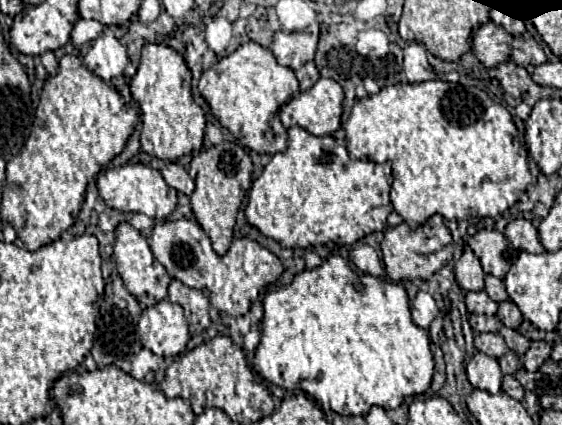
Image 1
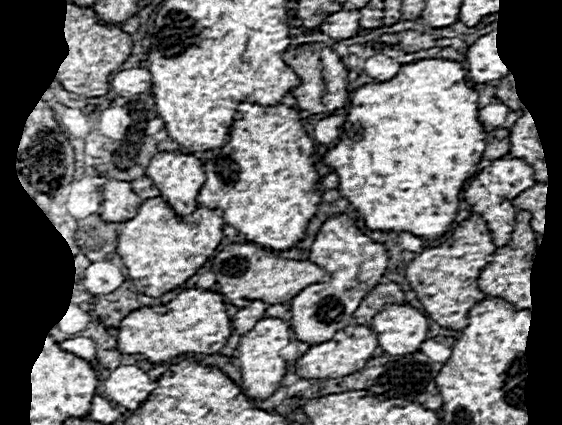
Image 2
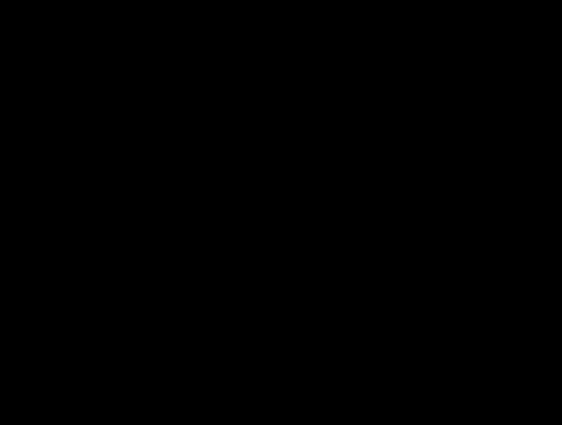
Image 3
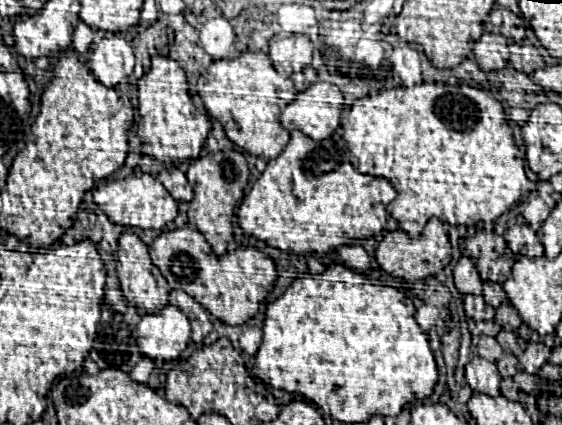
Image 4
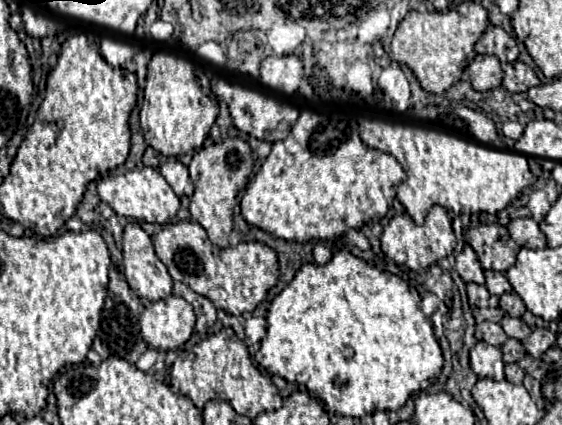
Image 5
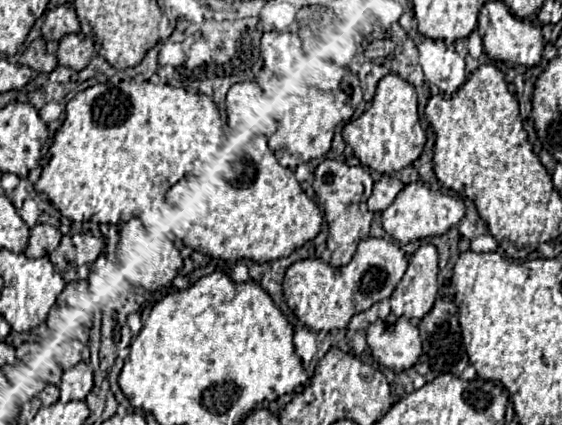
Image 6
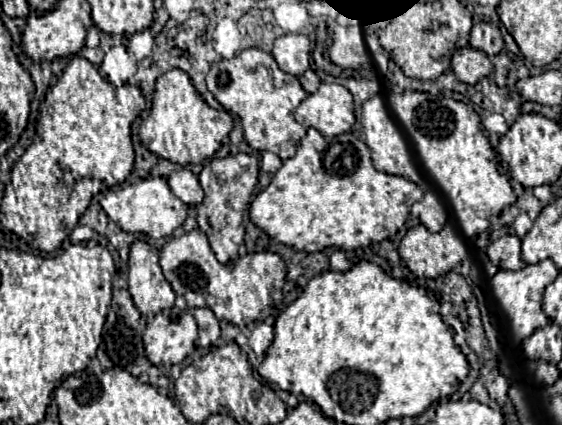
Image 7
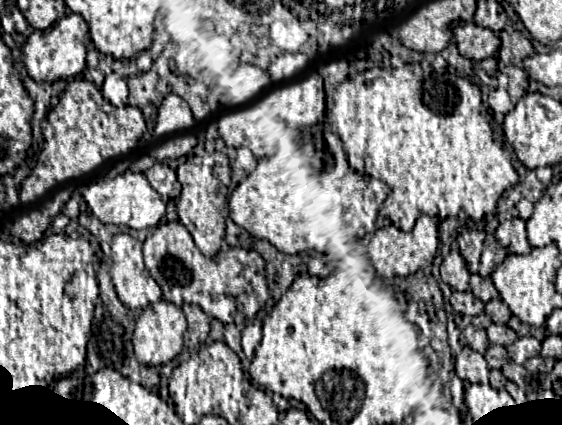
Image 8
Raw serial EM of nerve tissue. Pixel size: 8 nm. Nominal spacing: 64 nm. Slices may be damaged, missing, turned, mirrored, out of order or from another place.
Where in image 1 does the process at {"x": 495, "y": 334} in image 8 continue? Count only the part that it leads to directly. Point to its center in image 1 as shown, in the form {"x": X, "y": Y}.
{"x": 516, "y": 342}

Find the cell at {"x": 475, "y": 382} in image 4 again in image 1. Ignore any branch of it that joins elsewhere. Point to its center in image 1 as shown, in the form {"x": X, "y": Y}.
{"x": 484, "y": 373}

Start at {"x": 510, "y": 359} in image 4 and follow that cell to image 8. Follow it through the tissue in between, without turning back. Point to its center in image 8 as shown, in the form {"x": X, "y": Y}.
{"x": 496, "y": 358}

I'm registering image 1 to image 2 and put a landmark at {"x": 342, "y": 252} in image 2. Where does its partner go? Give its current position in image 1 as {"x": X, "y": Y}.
{"x": 241, "y": 273}

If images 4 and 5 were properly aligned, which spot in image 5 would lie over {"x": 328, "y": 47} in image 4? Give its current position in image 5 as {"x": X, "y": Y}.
{"x": 321, "y": 68}

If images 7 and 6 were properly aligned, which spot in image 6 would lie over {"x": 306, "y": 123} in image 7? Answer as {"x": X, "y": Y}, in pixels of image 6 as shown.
{"x": 265, "y": 132}

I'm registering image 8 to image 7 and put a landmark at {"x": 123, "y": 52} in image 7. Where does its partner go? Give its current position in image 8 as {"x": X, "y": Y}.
{"x": 123, "y": 72}

